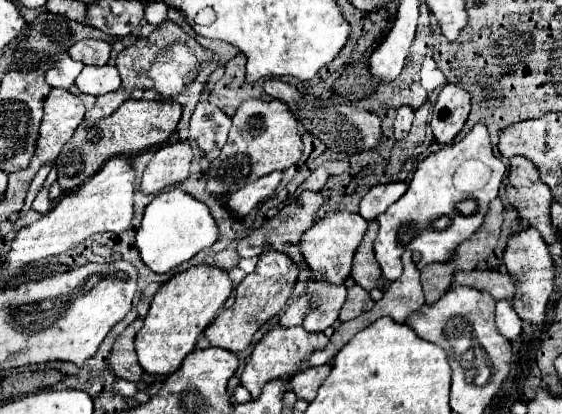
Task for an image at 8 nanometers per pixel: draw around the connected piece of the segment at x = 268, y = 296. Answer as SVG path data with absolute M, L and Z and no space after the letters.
M266 251L258 257L258 265L254 269L254 273L246 275L244 281L236 287L236 301L230 309L224 309L216 321L204 331L206 339L210 341L210 345L222 347L226 351L232 353L240 353L244 351L250 343L254 333L272 317L276 317L282 307L288 303L292 289L294 289L294 281L298 279L298 265L286 257L284 253L278 251Z

